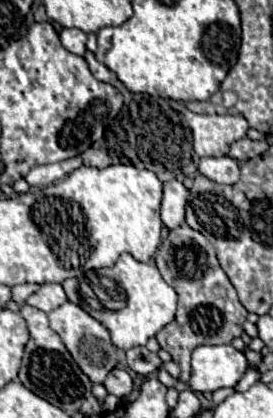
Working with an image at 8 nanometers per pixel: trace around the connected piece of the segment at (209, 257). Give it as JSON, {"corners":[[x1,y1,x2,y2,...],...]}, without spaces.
{"corners":[[188,225,170,231,168,239,160,245,158,253,168,265,168,283,178,293,178,311,172,323,156,333,156,339,164,351,170,353,172,361,182,369,180,379,188,383,190,379,190,353,198,345,226,345,234,337,244,333,242,325,248,311,240,305,236,289,218,265,212,243]]}

